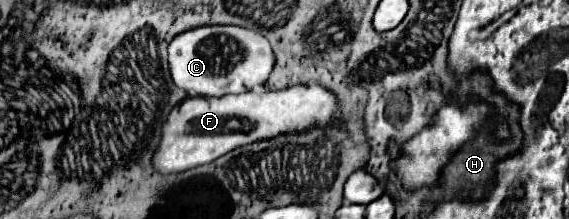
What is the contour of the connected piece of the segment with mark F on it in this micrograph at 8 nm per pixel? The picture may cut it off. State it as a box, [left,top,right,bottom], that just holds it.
[152,83,338,175]

